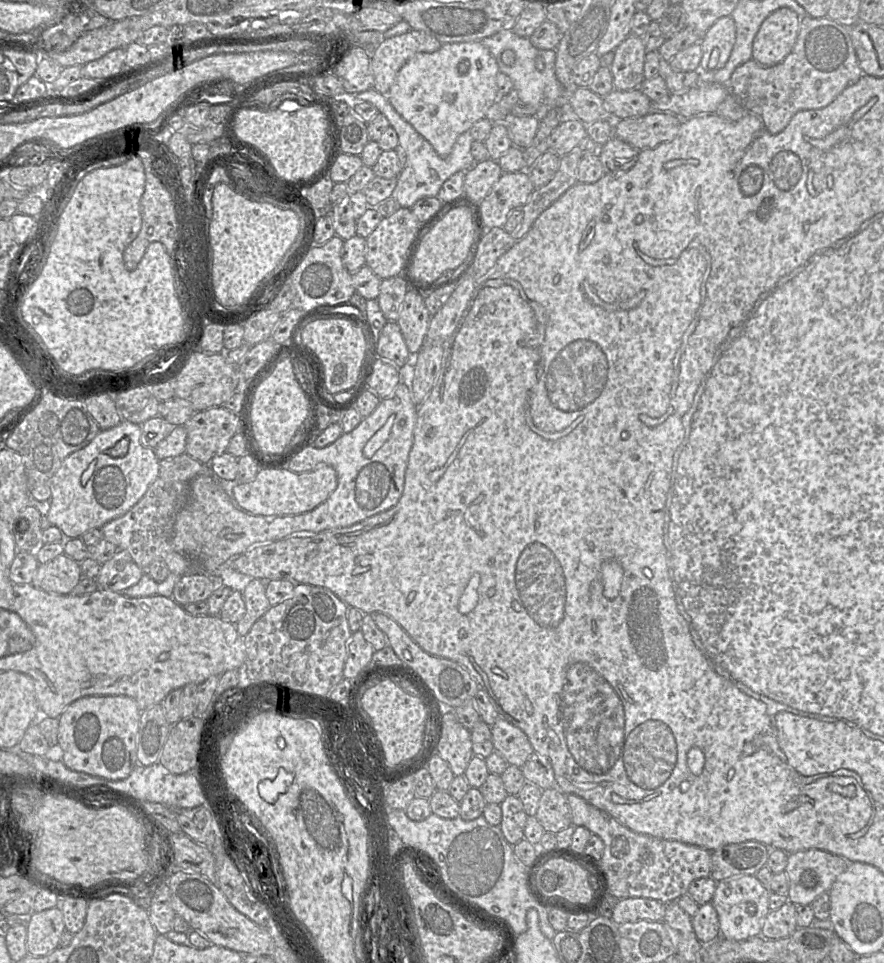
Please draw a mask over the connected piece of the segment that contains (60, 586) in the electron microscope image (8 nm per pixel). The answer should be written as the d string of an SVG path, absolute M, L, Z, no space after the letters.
M65 554L58 555L39 564L31 584L52 594L69 595L82 578L79 563Z

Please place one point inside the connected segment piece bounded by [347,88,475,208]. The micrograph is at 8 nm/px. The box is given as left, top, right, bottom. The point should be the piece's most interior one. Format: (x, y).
(424, 173)

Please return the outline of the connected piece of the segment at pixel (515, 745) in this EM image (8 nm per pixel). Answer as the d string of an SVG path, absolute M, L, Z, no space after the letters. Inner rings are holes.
M497 719L491 726L491 733L494 751L509 765L522 767L534 752L526 734L502 719Z

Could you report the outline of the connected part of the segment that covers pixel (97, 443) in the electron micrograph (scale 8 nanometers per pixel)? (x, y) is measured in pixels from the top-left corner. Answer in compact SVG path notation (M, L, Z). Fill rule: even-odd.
M122 420L118 425L110 429L100 430L87 445L69 454L51 478L51 497L49 499L51 506L47 514L49 523L61 530L64 535L64 539L81 538L81 536L89 530L101 529L101 527L109 521L127 513L144 496L148 487L158 475L159 461L160 460L157 458L153 448L144 446L141 443L141 424L134 424L129 421Z

